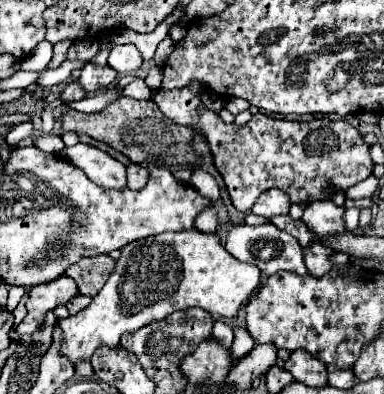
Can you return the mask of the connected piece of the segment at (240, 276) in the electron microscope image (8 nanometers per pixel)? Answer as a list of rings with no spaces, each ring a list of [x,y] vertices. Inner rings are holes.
[[[191,228],[185,232],[163,232],[129,242],[121,248],[115,270],[97,296],[93,296],[91,304],[75,316],[59,320],[65,334],[61,354],[73,364],[89,360],[99,344],[115,348],[123,334],[135,332],[155,320],[163,320],[175,310],[187,310],[193,306],[203,308],[213,316],[233,318],[251,292],[257,290],[259,280],[259,268],[235,260],[221,244],[217,232],[205,234]]]

